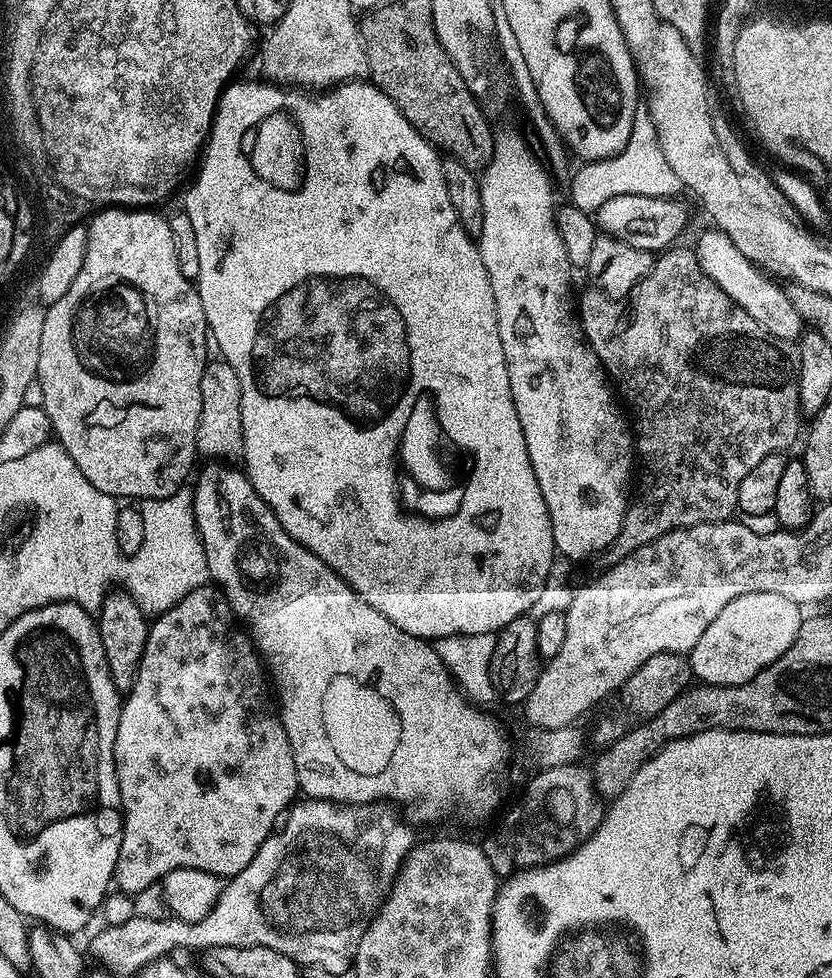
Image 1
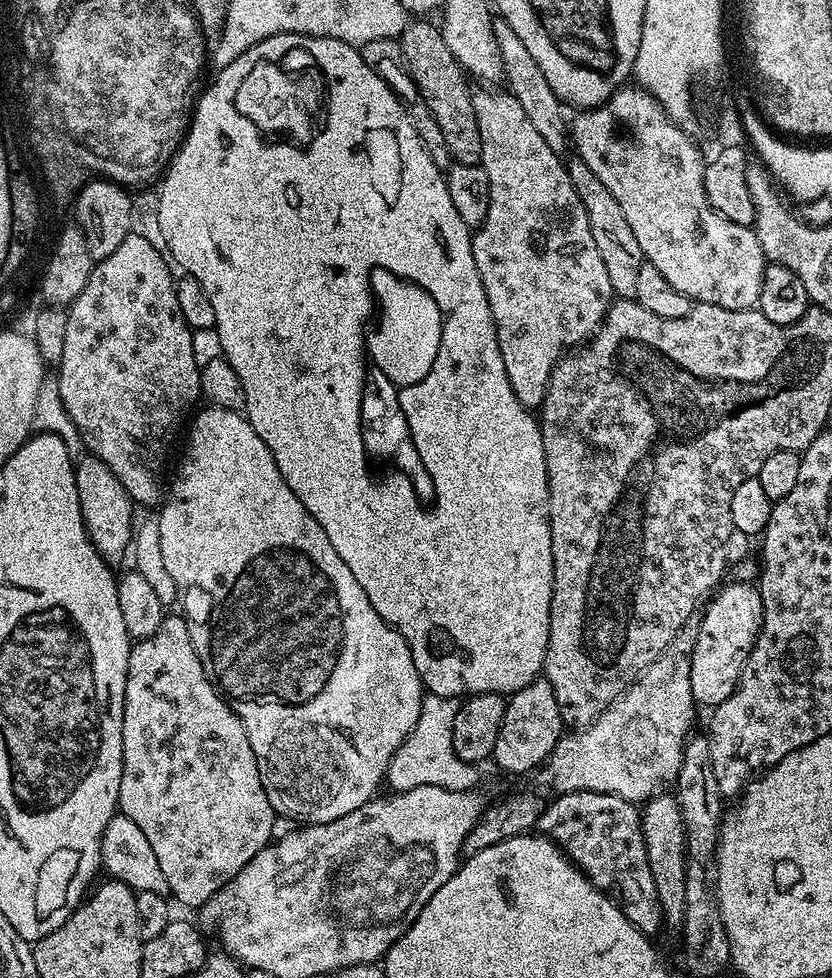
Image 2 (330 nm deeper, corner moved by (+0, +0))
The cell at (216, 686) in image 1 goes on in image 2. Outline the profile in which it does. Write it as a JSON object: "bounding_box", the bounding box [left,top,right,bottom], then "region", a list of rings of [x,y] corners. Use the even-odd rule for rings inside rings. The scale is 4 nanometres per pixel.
{"bounding_box":[119,615,278,910],"region":[[[165,615],[164,621],[150,638],[137,640],[132,645],[132,653],[128,659],[128,677],[126,678],[126,694],[124,695],[124,721],[122,722],[122,782],[120,783],[119,811],[128,816],[146,834],[159,865],[162,866],[163,877],[168,883],[171,899],[192,910],[198,910],[213,894],[222,890],[226,882],[233,880],[240,873],[242,866],[254,858],[273,839],[272,827],[278,823],[276,812],[270,806],[270,798],[266,798],[266,790],[262,786],[262,778],[258,774],[258,762],[254,758],[254,750],[250,750],[250,738],[246,738],[246,726],[232,709],[232,705],[218,691],[217,685],[210,679],[209,673],[202,666],[194,646],[190,642],[190,630],[183,615]]]}

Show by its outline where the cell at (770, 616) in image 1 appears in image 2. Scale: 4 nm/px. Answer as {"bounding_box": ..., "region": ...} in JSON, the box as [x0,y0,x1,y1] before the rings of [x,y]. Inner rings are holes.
{"bounding_box":[690,582,764,710],"region":[[[752,582],[725,583],[707,604],[708,609],[700,616],[700,629],[690,662],[690,690],[697,705],[704,707],[705,704],[705,709],[711,710],[726,702],[736,689],[742,666],[756,645],[764,611],[760,589]]]}

